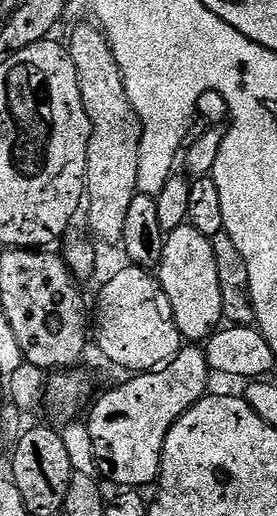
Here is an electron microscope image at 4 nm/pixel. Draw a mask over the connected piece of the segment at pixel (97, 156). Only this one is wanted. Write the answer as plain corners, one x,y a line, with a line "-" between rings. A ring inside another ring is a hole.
80,24
76,31
72,34
72,39
66,42
66,49
70,60
74,60
74,72
78,72
78,92
82,92
82,104
86,108
86,116
90,116
90,124
92,125
92,135
90,136
90,144
88,145
88,176
86,179
86,214
88,210
88,222
96,230
116,230
116,232
123,231
126,224
126,212
130,212
130,204
136,199
137,189
136,181
138,180
138,158
139,146
142,140
143,128
140,123
138,112
132,106
130,96
124,87
124,77
118,68
118,60
114,60
114,50
108,44
108,38
105,37
103,30
99,25
91,24
92,26
84,26
88,24

